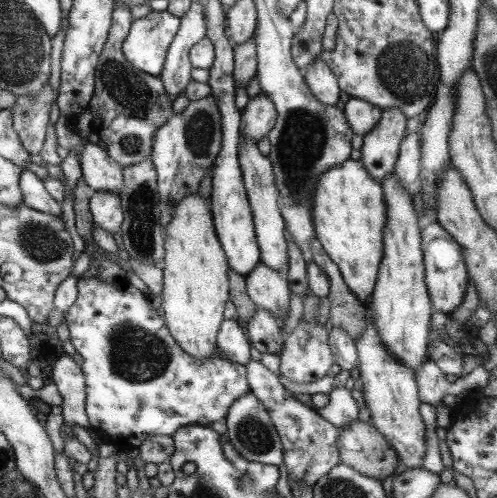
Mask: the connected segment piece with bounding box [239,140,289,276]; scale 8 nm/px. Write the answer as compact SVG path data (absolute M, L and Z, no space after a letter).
M243 140L239 147L239 161L243 169L243 180L247 195L250 197L251 212L255 220L255 236L262 251L261 261L271 270L286 275L289 270L288 244L285 221L281 217L279 190L275 184L272 162L258 150L258 144L252 140Z

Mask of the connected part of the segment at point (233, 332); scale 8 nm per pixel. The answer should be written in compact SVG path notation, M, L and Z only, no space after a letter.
M225 318L223 320L217 347L220 349L222 356L228 361L244 365L250 362L251 343L236 319Z

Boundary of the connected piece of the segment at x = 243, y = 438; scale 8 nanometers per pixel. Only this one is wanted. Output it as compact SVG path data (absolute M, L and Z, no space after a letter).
M250 392L240 396L239 400L232 404L225 417L227 422L227 439L232 446L240 453L240 456L250 460L250 462L262 462L286 469L284 466L284 450L279 434L270 418L270 412L264 408L264 404L258 400L257 396Z

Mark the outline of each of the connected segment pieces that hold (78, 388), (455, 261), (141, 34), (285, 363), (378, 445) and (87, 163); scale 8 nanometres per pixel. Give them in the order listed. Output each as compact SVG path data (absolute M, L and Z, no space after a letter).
M63 355L52 368L53 383L58 387L63 398L62 415L68 426L68 434L72 434L72 426L78 424L84 428L90 427L86 414L86 383L84 373L72 357Z
M431 220L430 226L426 226L423 231L423 250L424 261L428 261L427 284L428 291L431 292L432 312L454 314L454 311L464 302L464 295L467 294L467 287L470 284L463 248L438 221Z
M152 11L135 19L124 40L124 56L143 73L159 77L167 62L168 47L174 42L181 23L180 17L167 11Z
M302 317L300 324L286 338L283 350L280 352L279 374L298 384L314 382L330 374L329 370L335 362L329 348L329 335L324 325L306 322Z
M354 420L340 429L336 442L341 462L368 478L383 481L394 474L399 455L390 441L369 422Z
M86 142L81 152L82 176L92 190L119 194L124 186L123 167L98 143Z

